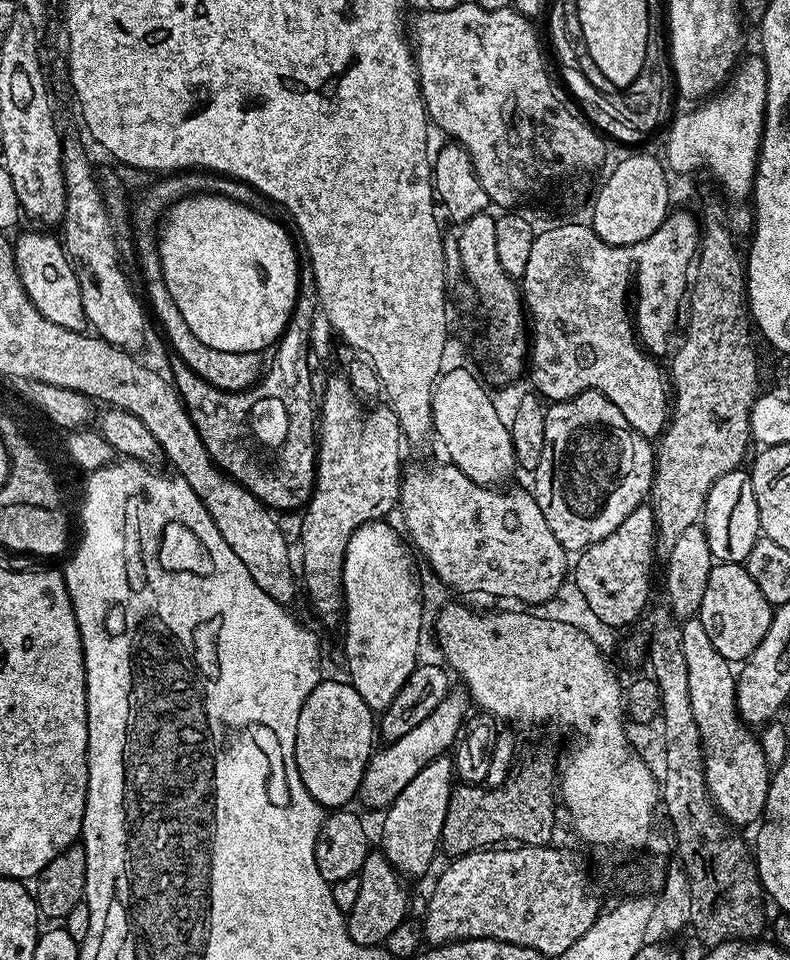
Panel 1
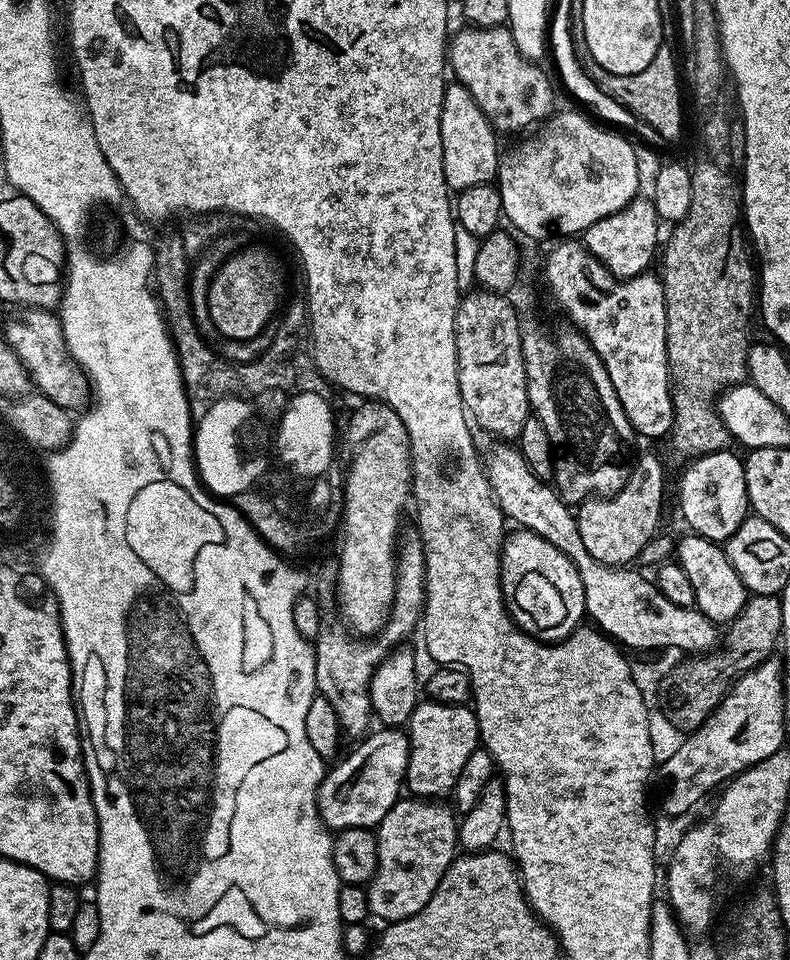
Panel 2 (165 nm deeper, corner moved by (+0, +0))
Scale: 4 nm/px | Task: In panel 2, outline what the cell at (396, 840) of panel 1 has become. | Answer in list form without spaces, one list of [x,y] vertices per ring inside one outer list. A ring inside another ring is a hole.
[[[422,700],[406,723],[408,760],[405,787],[417,799],[438,800],[447,797],[457,784],[463,763],[479,747],[475,711],[467,705],[442,704]]]

